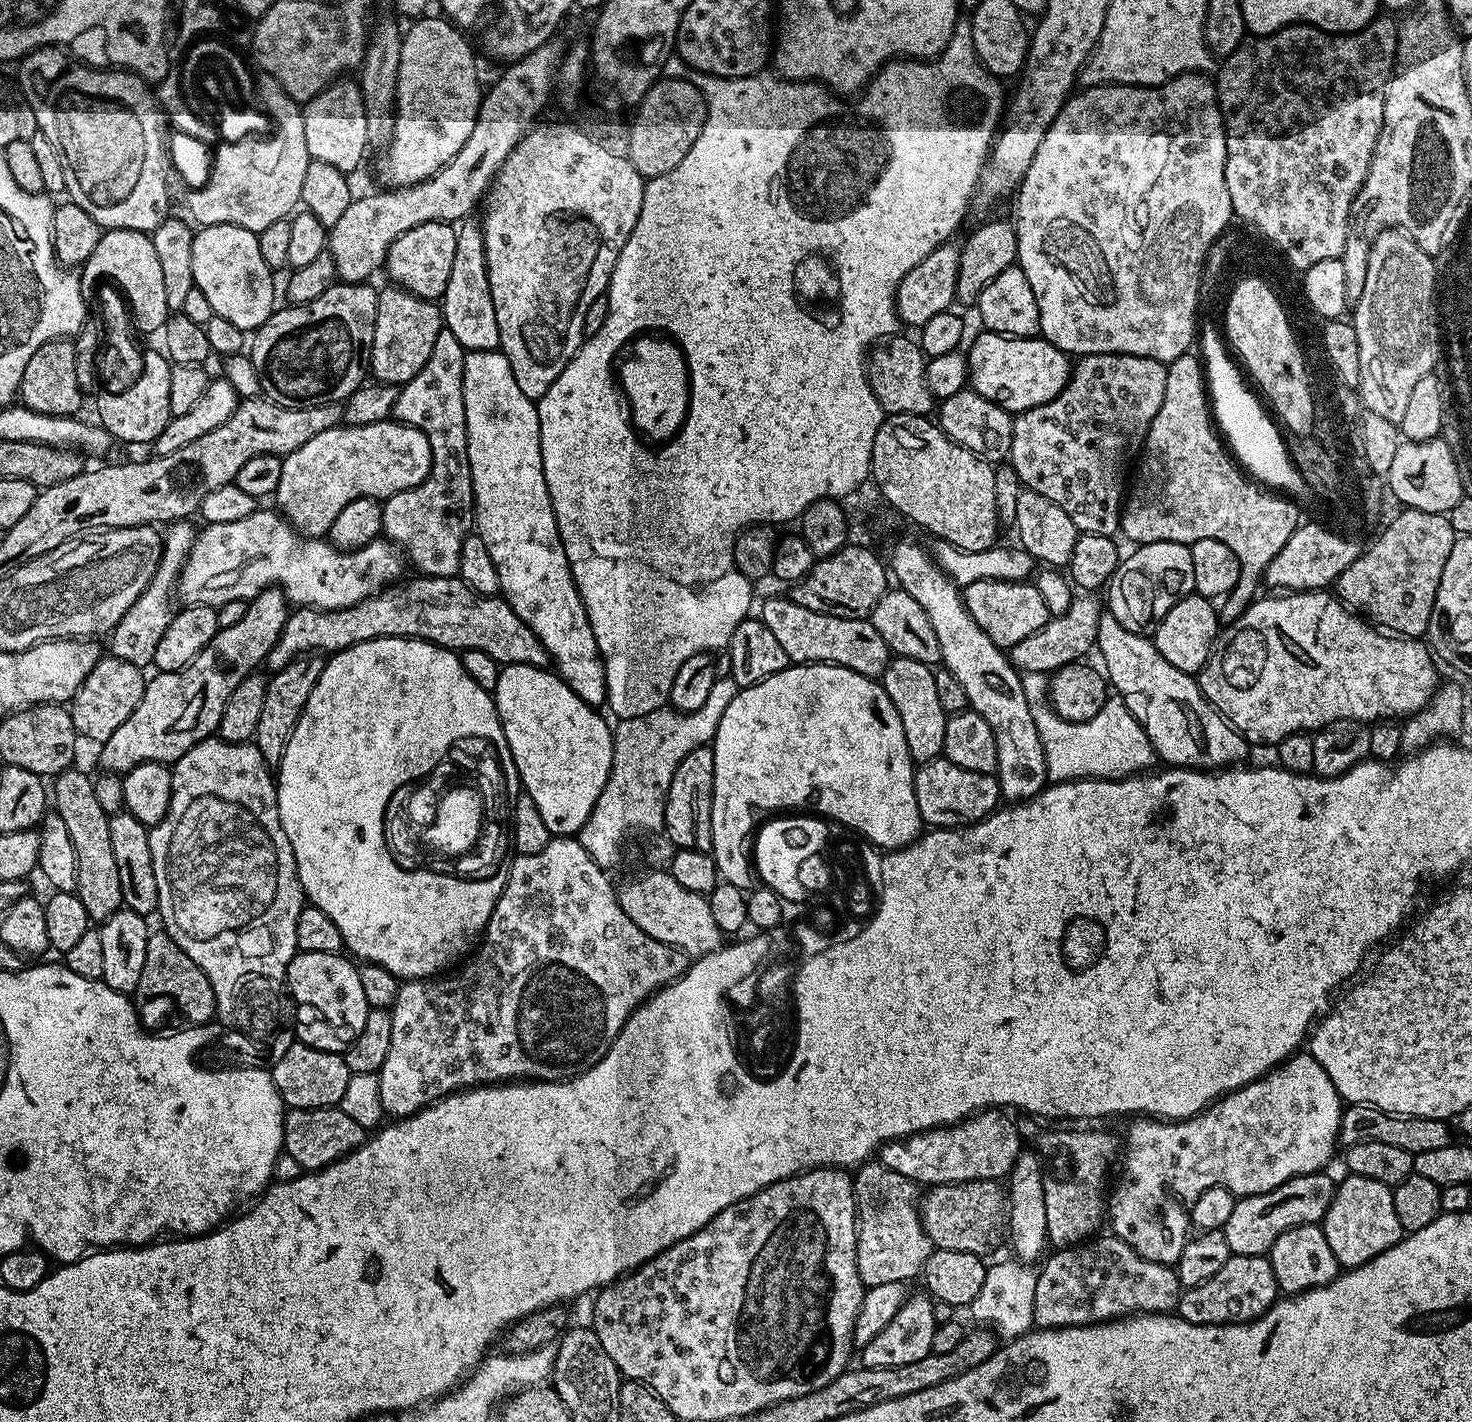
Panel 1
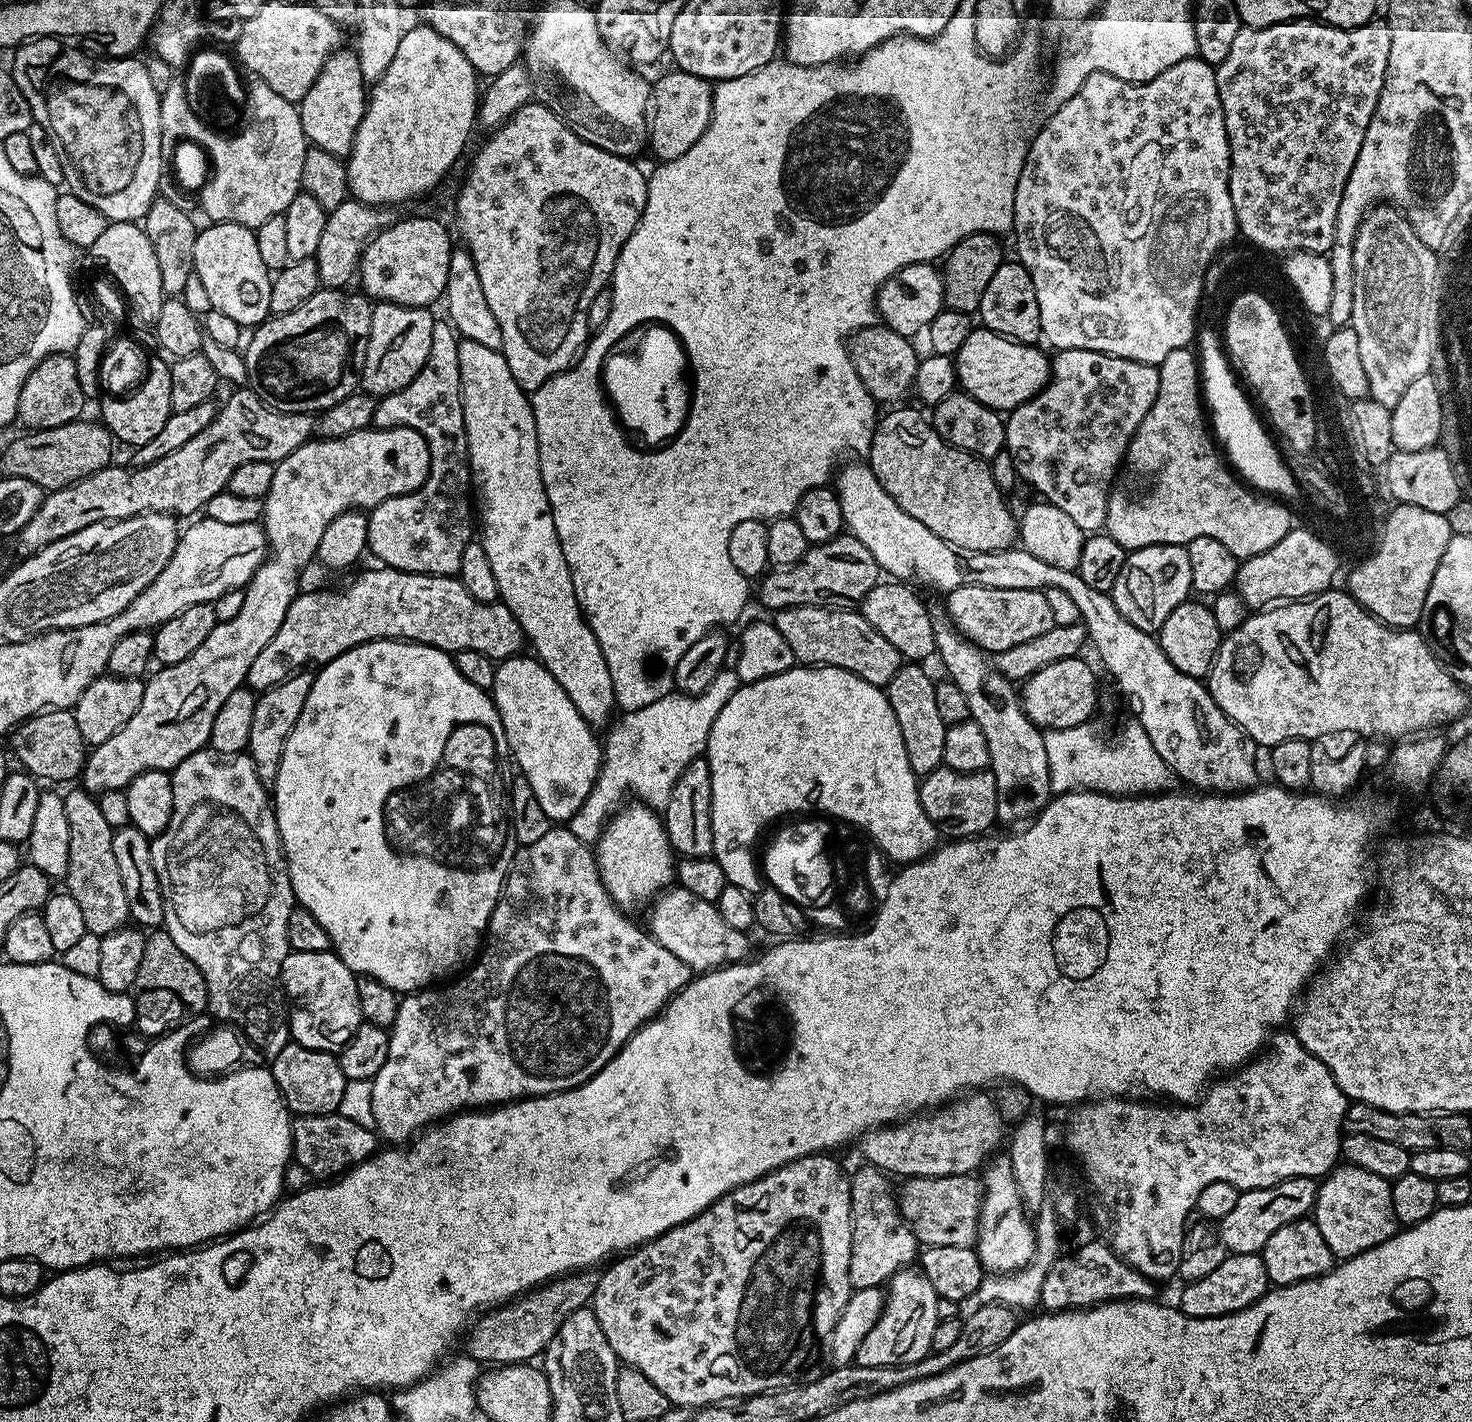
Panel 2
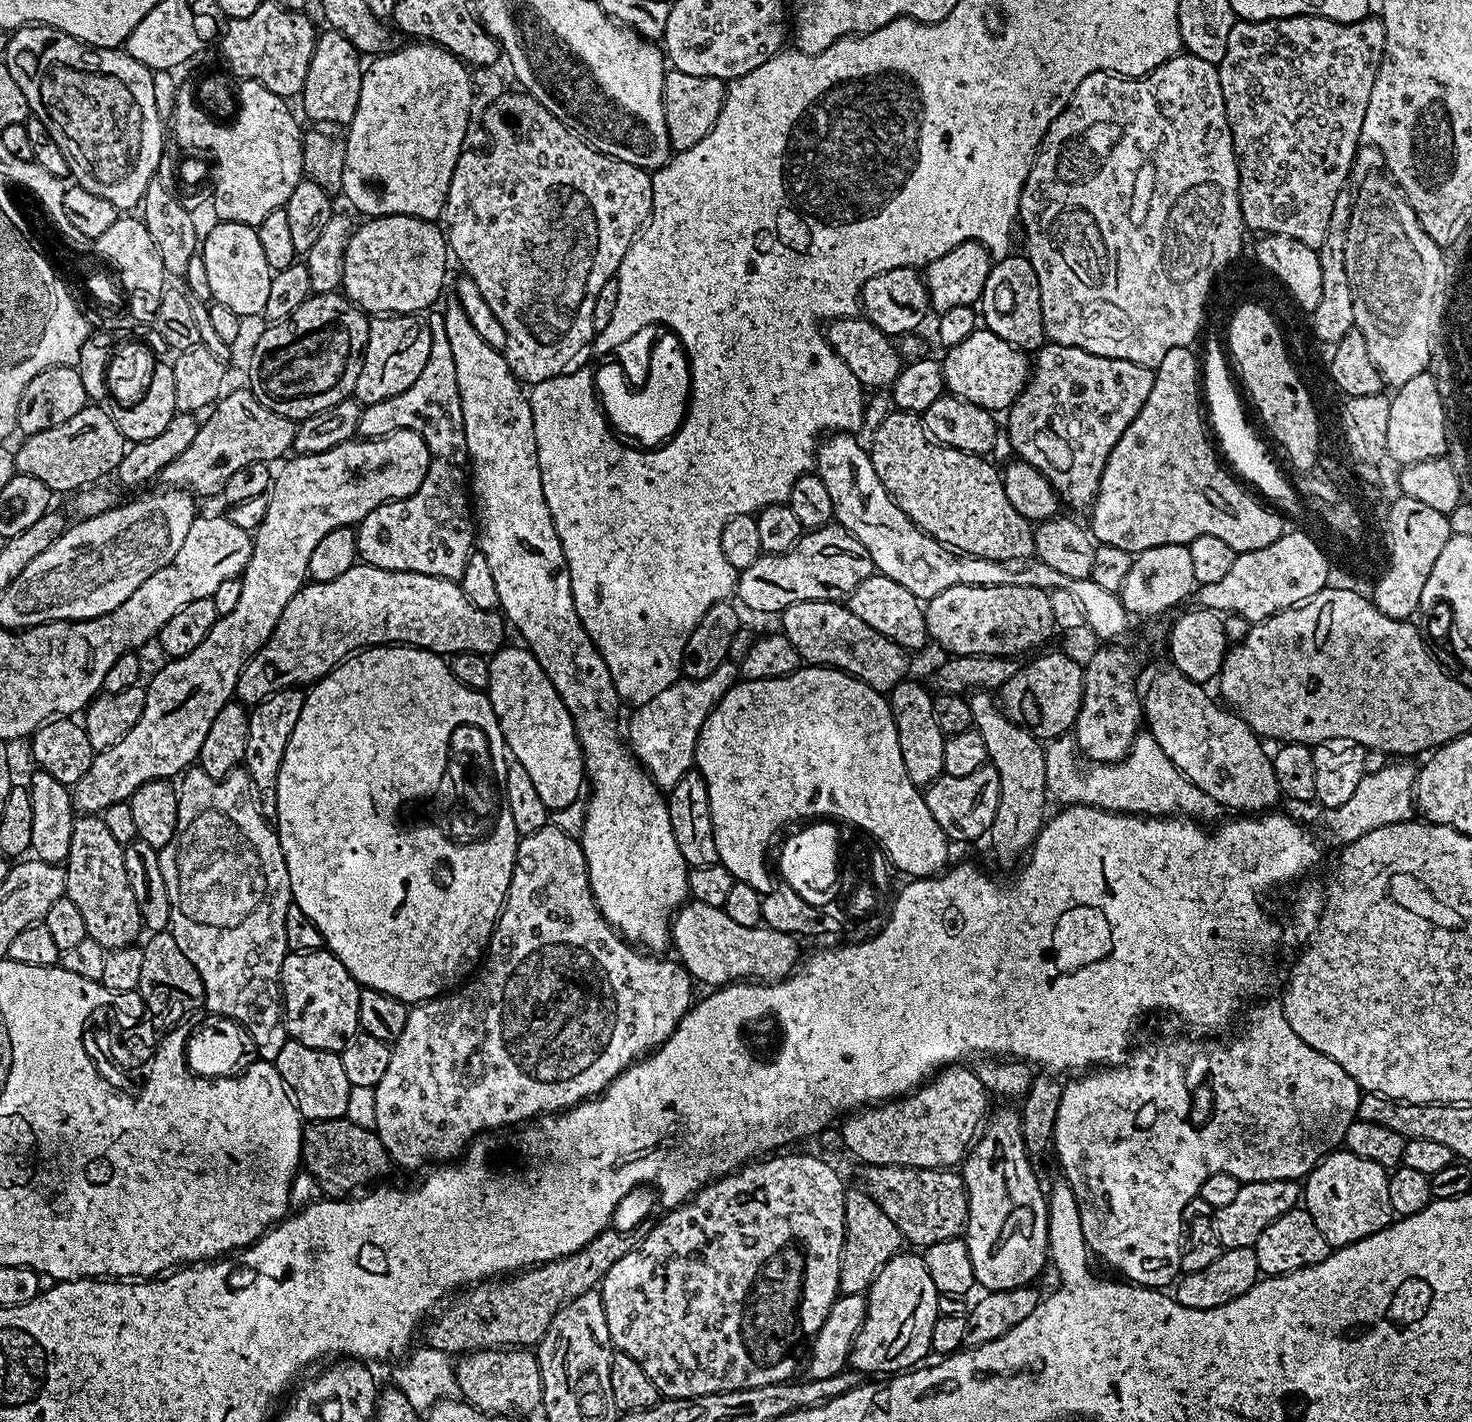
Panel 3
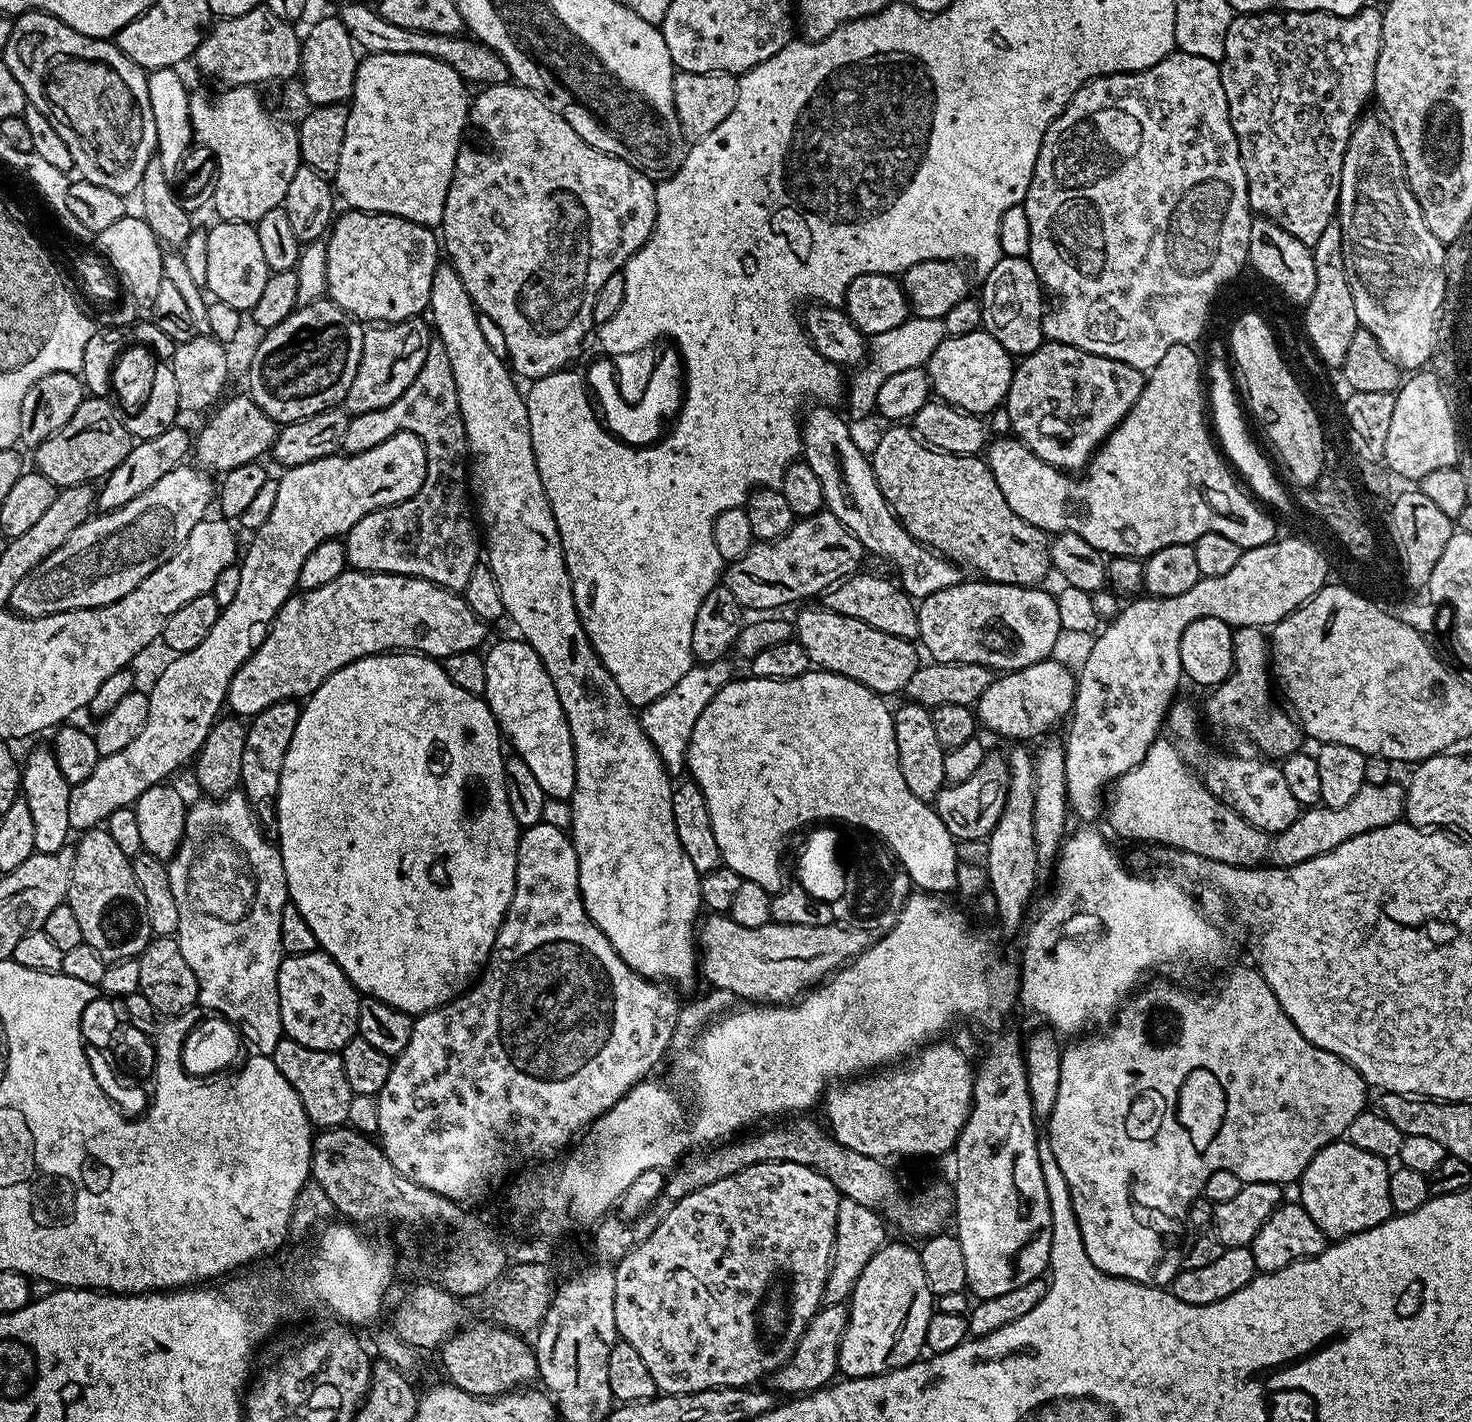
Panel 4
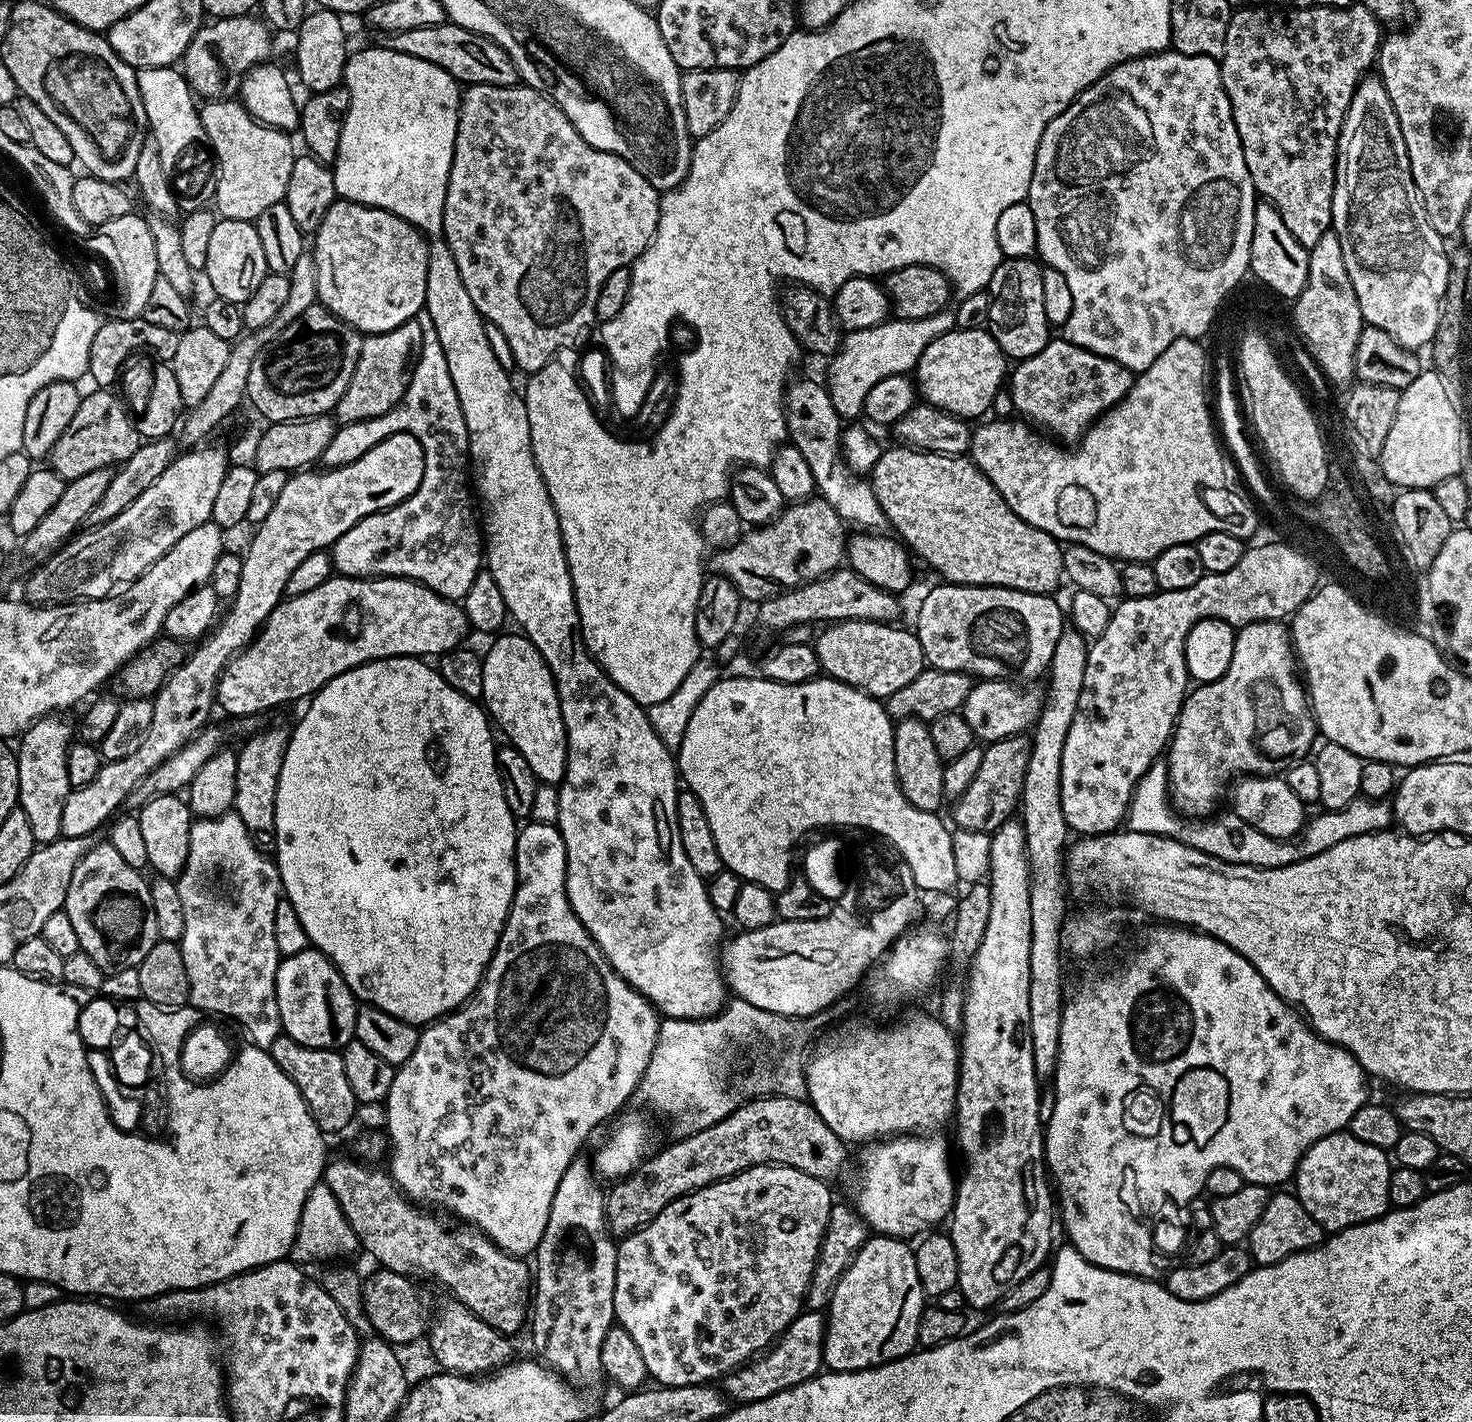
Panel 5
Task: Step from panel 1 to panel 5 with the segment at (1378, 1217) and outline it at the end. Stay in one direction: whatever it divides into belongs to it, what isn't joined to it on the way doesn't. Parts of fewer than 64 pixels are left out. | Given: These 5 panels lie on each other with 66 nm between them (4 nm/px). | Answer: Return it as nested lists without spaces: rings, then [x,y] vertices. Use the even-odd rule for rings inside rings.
[[[1335,1132],[1318,1142],[1314,1142],[1302,1154],[1300,1164],[1296,1167],[1294,1177],[1294,1195],[1306,1206],[1306,1210],[1329,1233],[1335,1234],[1343,1228],[1349,1228],[1355,1224],[1365,1224],[1374,1218],[1384,1215],[1389,1211],[1388,1195],[1390,1194],[1390,1174],[1394,1164],[1389,1153],[1378,1146],[1370,1146],[1358,1138],[1354,1138],[1351,1132]]]

